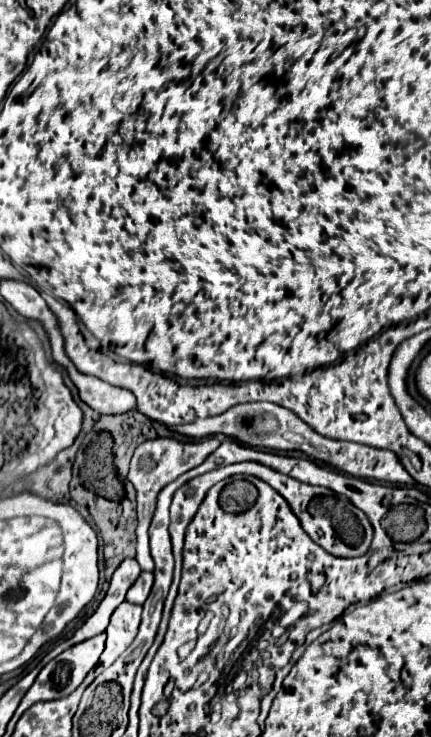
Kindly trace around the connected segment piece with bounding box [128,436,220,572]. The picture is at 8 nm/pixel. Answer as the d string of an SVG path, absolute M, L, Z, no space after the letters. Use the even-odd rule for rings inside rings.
M206 436L200 440L192 440L192 442L180 442L176 438L154 438L154 440L146 440L142 442L132 456L130 462L130 474L128 480L134 484L136 492L138 492L138 528L136 528L136 536L138 536L138 554L136 560L140 564L140 568L144 572L152 572L154 570L154 560L150 556L150 548L148 548L148 526L154 514L154 506L156 506L156 496L158 492L172 480L176 480L180 474L188 472L190 468L202 464L206 460L206 456L210 456L216 448L220 446L220 438L218 436ZM142 458L144 464L142 466Z

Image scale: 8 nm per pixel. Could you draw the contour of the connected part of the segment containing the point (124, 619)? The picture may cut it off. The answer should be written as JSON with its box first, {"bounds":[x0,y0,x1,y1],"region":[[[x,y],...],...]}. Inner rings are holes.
{"bounds":[88,602,142,684],"region":[[[122,602],[112,618],[110,618],[110,624],[106,628],[106,648],[100,656],[100,664],[90,672],[92,678],[88,680],[88,684],[102,672],[106,670],[134,640],[136,632],[138,632],[138,626],[140,626],[140,612],[142,612],[142,606],[134,606],[130,602]]]}

